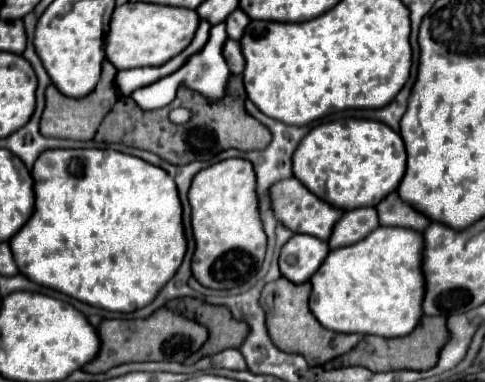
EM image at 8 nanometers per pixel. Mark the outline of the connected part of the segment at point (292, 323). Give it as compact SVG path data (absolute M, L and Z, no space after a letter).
M279 278L275 282L265 284L265 288L261 290L259 304L267 312L267 318L265 318L267 332L273 340L273 344L279 350L293 352L293 354L303 354L305 360L309 362L309 366L323 366L325 362L349 352L351 348L355 348L355 344L363 338L363 334L337 334L337 332L331 332L331 330L323 328L315 320L315 316L311 314L311 310L307 306L309 292L311 292L309 282L291 284L289 280Z

